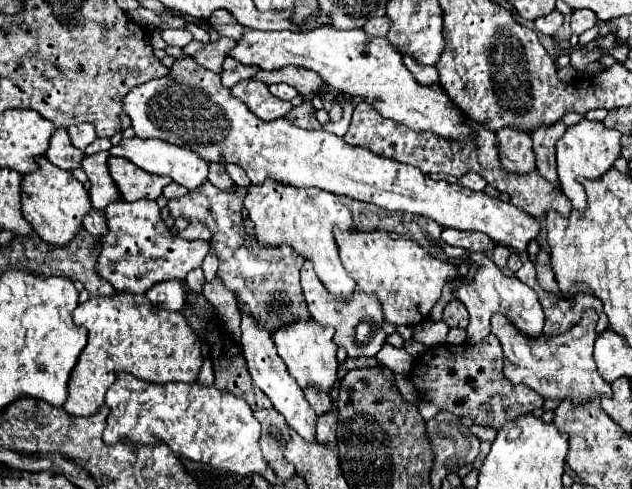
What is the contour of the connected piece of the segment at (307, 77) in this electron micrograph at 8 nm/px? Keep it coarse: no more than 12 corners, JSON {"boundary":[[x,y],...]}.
{"boundary":[[303,67],[257,71],[255,79],[267,85],[283,81],[299,95],[329,87]]}

